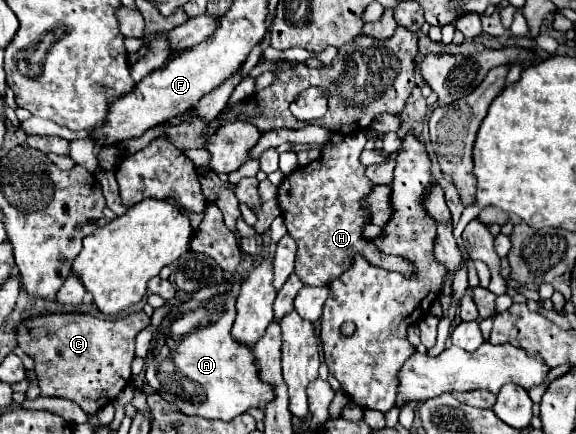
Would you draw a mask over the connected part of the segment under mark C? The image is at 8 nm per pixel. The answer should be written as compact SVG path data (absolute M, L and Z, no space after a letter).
M142 310L120 320L100 320L92 314L42 314L24 318L24 322L18 324L16 334L18 346L34 360L34 368L40 378L40 394L48 398L68 398L76 402L88 416L94 416L102 406L116 400L124 386L128 386L132 378L130 364L134 360L134 338L148 324L150 318Z

